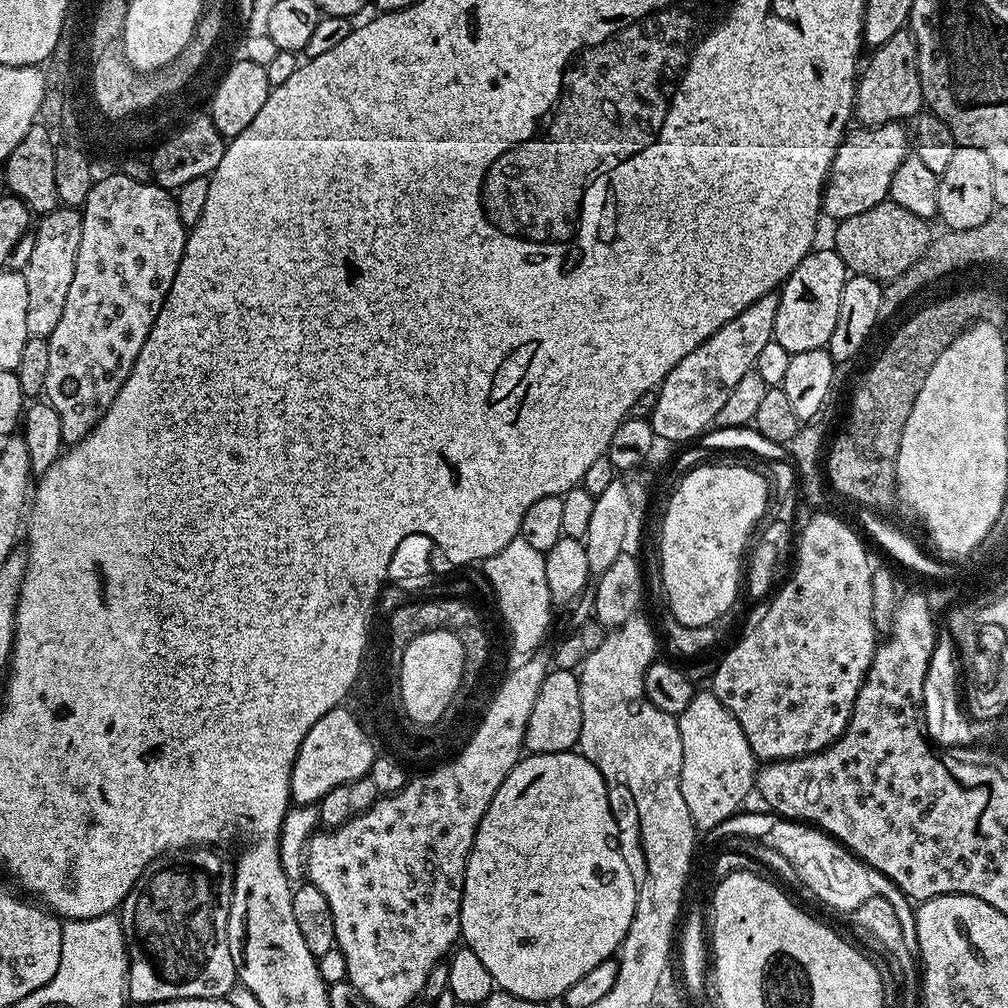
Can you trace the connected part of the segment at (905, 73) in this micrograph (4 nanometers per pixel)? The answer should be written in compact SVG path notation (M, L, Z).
M911 31L896 32L890 38L886 38L886 42L871 55L868 65L866 60L856 81L855 119L863 127L877 128L883 124L908 122L921 115L925 103L918 74L916 40Z

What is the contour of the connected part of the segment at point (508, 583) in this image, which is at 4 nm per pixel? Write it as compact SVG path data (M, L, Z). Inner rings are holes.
M514 539L498 554L482 562L484 576L492 583L496 591L496 600L500 603L500 612L512 631L512 652L516 658L527 658L537 651L540 636L548 632L548 623L552 620L554 605L550 598L550 586L546 586L546 562L544 553L534 550L530 542Z

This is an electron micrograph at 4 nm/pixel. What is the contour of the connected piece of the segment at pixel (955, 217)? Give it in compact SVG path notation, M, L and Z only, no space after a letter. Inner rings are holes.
M957 145L948 167L940 177L937 217L949 231L968 230L989 220L995 212L994 178L996 171L989 154L978 147Z

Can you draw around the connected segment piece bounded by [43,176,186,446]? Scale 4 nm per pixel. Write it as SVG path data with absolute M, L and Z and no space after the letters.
M104 176L95 181L82 206L82 242L78 244L78 262L74 268L74 279L70 282L70 295L66 298L66 307L62 310L62 319L58 322L58 327L54 329L54 334L47 336L50 346L50 363L46 365L46 386L43 395L47 403L58 410L62 418L62 438L65 445L71 446L79 444L80 440L91 434L98 422L110 410L114 398L118 398L118 390L130 378L130 370L134 370L134 362L138 362L138 354L170 294L170 286L178 274L178 262L182 262L184 257L184 242L186 239L186 229L182 218L178 218L178 206L176 197L167 188L160 187L155 182L147 184L144 180L135 180L132 176Z

